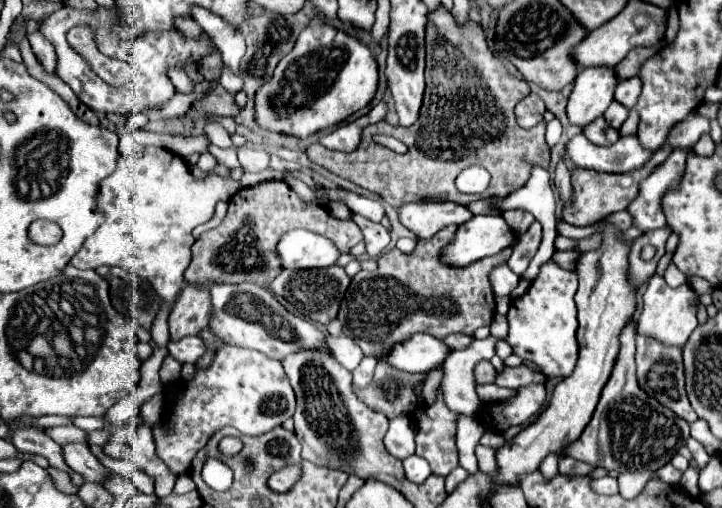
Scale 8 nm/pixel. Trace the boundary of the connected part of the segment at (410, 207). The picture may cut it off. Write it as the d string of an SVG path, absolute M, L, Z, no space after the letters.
M452 201L444 203L404 203L398 207L400 223L410 229L420 239L430 239L436 235L436 231L448 227L448 225L462 225L466 223L472 213Z

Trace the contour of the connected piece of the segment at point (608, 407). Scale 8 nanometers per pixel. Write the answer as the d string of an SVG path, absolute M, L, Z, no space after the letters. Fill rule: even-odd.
M630 323L622 335L620 357L614 365L612 377L602 389L600 403L594 411L592 421L586 425L578 441L568 447L568 455L592 463L592 467L604 467L618 473L638 473L638 471L658 471L690 437L690 427L674 411L660 405L656 399L646 395L636 381L634 363L634 323Z

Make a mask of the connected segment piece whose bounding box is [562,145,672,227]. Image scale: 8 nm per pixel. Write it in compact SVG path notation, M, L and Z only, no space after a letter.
M664 145L662 149L658 149L652 159L648 159L648 163L638 169L638 171L630 171L624 175L612 175L612 173L598 173L598 171L586 171L586 169L574 169L572 171L572 187L574 187L574 199L572 199L572 207L564 207L562 209L562 221L576 225L576 227L588 227L588 225L598 225L600 221L604 221L608 215L622 211L628 207L628 203L632 203L632 199L636 199L636 187L640 187L640 179L644 179L644 175L648 175L648 171L652 171L652 167L658 167L660 163L664 163L664 159L672 153L672 147Z

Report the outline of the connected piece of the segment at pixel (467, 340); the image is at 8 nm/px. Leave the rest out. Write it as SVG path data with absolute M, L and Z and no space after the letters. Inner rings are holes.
M452 334L444 339L444 343L446 343L446 345L448 345L448 347L450 347L452 351L455 351L465 349L471 344L473 340L473 336L464 334Z

